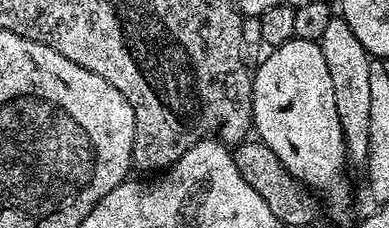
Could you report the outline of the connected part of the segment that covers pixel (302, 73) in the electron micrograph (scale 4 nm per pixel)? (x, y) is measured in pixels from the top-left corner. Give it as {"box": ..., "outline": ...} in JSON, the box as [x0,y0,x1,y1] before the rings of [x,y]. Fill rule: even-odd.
{"box":[252,37,348,205],"outline":[[[295,37],[267,53],[264,63],[255,67],[252,75],[255,137],[266,143],[270,152],[309,190],[329,190],[334,205],[346,205],[348,186],[344,183],[346,159],[342,124],[338,124],[334,83],[330,81],[320,43]]]}

